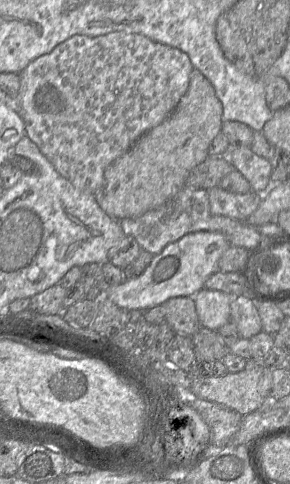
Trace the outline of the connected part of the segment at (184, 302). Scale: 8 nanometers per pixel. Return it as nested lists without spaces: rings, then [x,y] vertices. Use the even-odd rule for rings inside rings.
[[[182,296],[165,302],[165,323],[176,333],[194,335],[201,327],[193,297]]]

